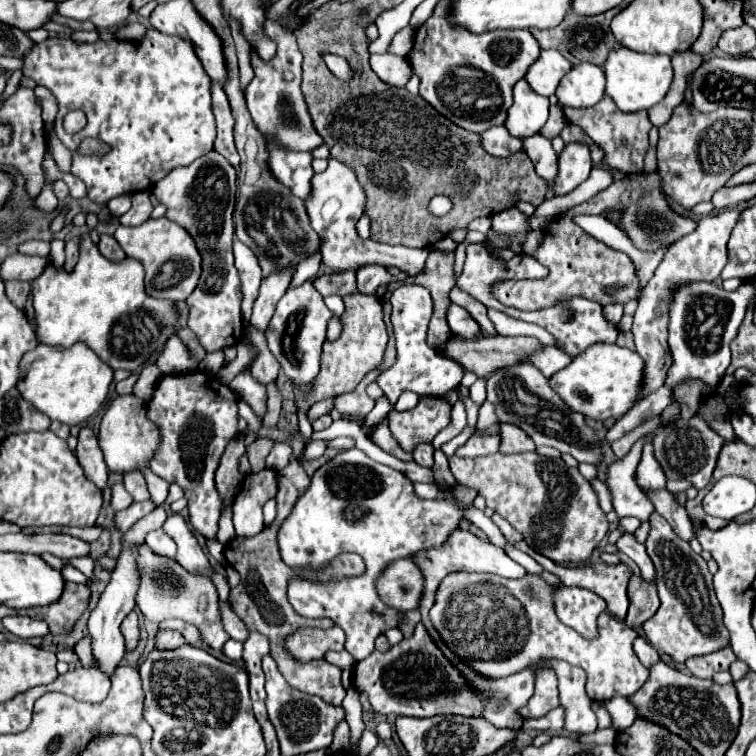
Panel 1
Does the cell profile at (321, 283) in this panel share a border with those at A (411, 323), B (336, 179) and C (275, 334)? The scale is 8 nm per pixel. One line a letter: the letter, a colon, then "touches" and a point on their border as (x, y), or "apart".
A: apart
B: touches (343, 269)
C: touches (316, 289)

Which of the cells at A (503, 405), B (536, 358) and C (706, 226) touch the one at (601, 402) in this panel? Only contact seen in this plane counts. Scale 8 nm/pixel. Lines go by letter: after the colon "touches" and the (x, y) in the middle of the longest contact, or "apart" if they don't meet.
A: touches (563, 400)
B: touches (562, 367)
C: touches (640, 372)

